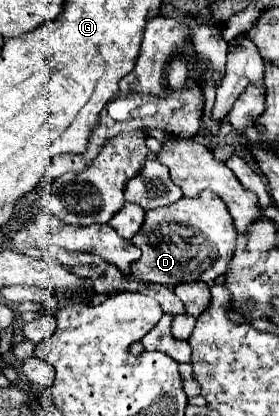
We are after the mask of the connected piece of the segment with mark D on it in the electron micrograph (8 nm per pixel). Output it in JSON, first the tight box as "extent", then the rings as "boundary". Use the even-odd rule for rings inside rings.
{"extent":[132,191,236,285],"boundary":[[[204,191],[202,195],[190,199],[182,197],[168,207],[158,207],[146,213],[146,221],[140,233],[132,239],[136,247],[142,249],[142,257],[132,265],[132,275],[144,283],[162,283],[176,285],[188,281],[214,281],[216,277],[228,271],[228,263],[232,259],[232,251],[236,247],[236,227],[232,225],[232,217],[228,215],[228,207],[224,207],[222,199],[212,191]],[[176,223],[188,229],[194,229],[198,235],[172,235],[172,229],[166,225]],[[186,241],[188,249],[186,251]],[[188,253],[196,259],[188,261]]]}

